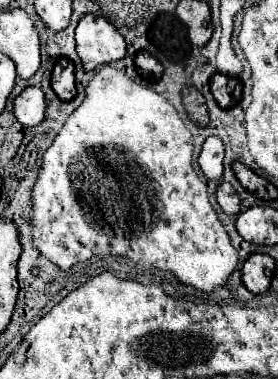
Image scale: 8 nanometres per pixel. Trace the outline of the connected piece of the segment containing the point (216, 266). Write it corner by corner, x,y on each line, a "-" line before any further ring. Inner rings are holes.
104,65
96,73
96,77
88,83
84,103
68,117
68,121
64,123
64,127
58,133
56,141
44,153
44,163
40,167
40,175
38,175
38,181
34,185
34,191
32,191
32,203
34,203
32,241
34,241
34,245
40,249
40,253
46,259
56,263
63,271
68,271
72,268
72,265
90,259
92,255
124,255
124,257
128,257
132,261
144,261
144,263
154,265
158,269
172,271
172,273
176,273
176,277
182,283
192,285
192,287
196,287
200,291
214,291
214,289
222,287
228,281
234,267
238,265
238,255
236,255
236,249
230,245
228,233
222,227
222,223
218,221
218,215
216,215
216,211
212,209
212,205
208,201
206,185
200,181
200,177
196,175
196,171
192,167
192,151
194,151
192,135
186,129
184,121
180,119
180,115
178,115
178,111
174,109
172,103
168,103
160,93
132,81
122,71
118,71
118,69
110,67
110,65
-
104,219
116,219
116,221
112,221
108,233
106,233

